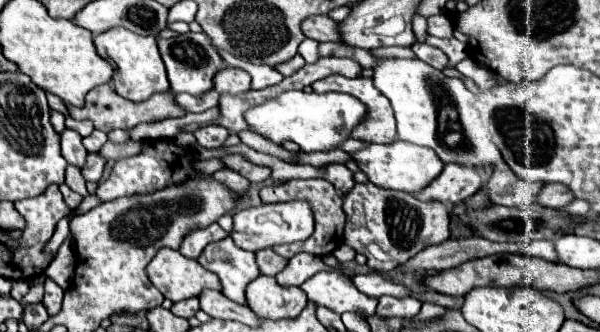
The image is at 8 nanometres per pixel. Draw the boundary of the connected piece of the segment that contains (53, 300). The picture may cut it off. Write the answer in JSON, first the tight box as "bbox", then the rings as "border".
{"bbox":[42,280,62,316],"border":[[[46,280],[46,294],[42,298],[42,304],[46,306],[46,312],[50,316],[56,316],[60,312],[60,306],[62,306],[62,288],[52,282],[52,280]]]}

